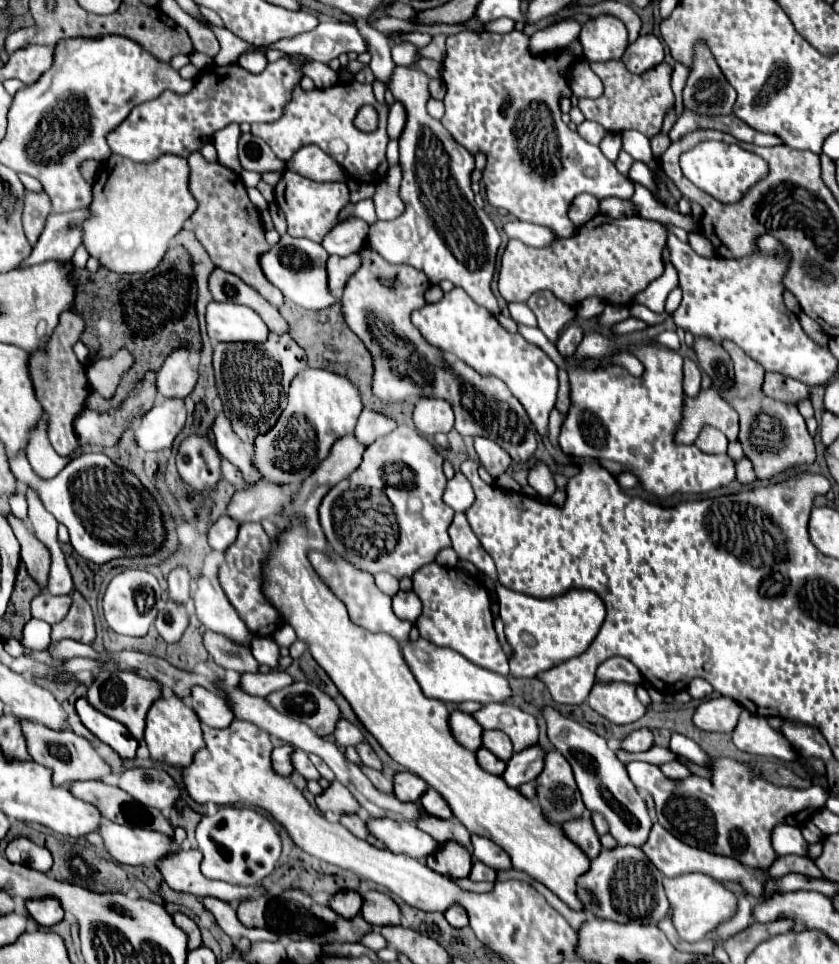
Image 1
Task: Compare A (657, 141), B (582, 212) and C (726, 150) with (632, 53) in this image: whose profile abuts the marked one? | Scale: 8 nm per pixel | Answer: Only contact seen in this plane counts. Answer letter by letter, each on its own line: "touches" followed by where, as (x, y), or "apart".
A: apart
B: apart
C: apart

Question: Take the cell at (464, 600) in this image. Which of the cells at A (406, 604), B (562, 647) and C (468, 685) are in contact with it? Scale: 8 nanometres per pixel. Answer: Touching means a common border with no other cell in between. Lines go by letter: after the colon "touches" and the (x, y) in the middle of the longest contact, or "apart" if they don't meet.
A: touches (420, 603)
B: touches (509, 666)
C: touches (463, 655)

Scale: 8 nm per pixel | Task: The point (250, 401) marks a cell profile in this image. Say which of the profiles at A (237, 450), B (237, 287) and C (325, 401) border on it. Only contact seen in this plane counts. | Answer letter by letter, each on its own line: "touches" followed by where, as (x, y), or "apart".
A: touches (233, 429)
B: touches (279, 333)
C: touches (282, 410)

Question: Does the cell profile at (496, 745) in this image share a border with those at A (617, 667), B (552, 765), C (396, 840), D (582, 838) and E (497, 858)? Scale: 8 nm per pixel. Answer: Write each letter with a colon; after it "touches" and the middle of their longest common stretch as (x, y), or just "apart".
A: apart
B: apart
C: apart
D: apart
E: apart

